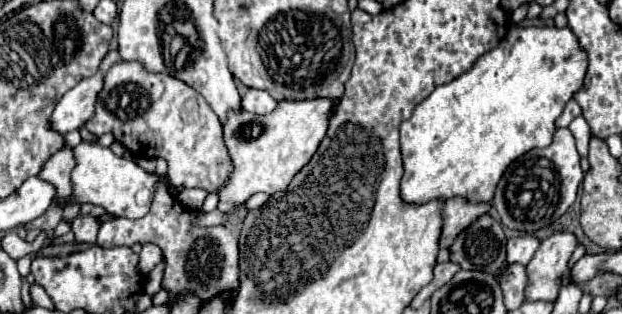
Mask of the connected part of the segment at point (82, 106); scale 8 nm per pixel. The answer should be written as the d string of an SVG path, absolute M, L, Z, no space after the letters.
M109 51L101 63L97 75L83 79L57 101L57 105L49 117L49 127L53 131L57 131L59 135L67 135L69 131L83 127L85 119L89 119L89 115L93 115L93 103L97 99L97 91L101 91L101 71L105 71L105 67L111 67L117 61L119 61L117 51Z

